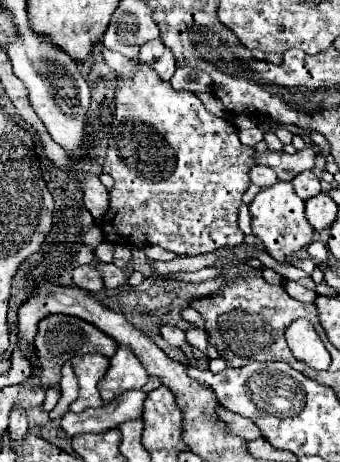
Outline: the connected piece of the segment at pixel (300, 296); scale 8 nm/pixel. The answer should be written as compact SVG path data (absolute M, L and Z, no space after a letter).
M286 282L286 292L298 302L314 302L314 298L316 298L314 290L308 290L296 282Z

